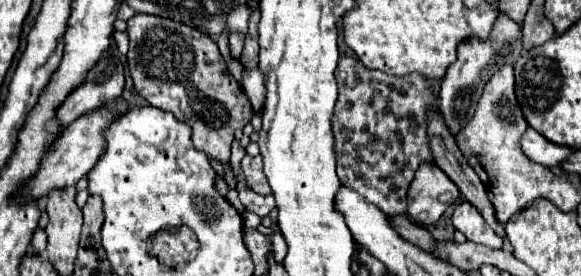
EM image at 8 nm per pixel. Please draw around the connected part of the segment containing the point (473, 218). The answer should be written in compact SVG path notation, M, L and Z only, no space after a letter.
M462 201L456 205L454 215L452 215L452 225L458 231L462 231L468 241L494 247L494 249L502 247L502 239L486 225L482 215L478 213L474 205L470 205L470 201Z

